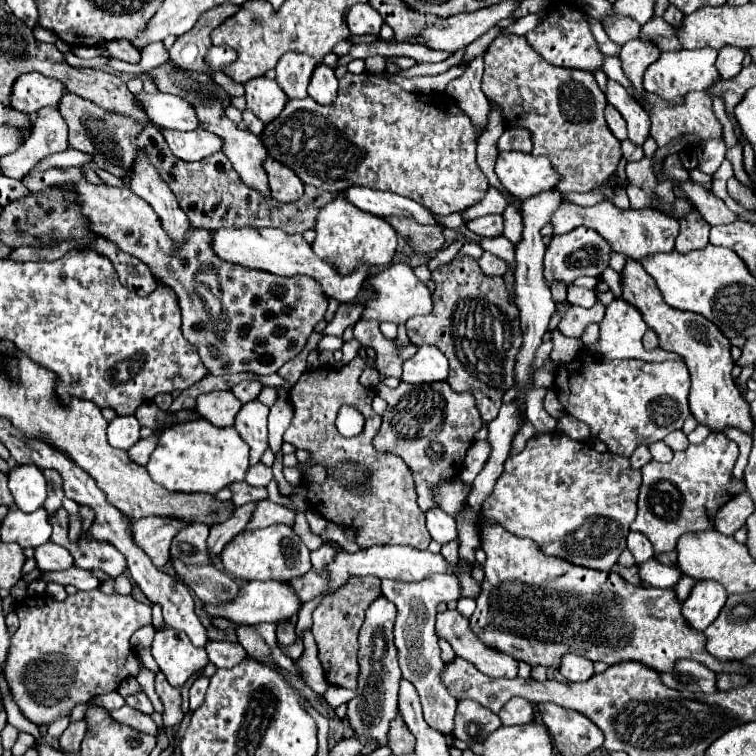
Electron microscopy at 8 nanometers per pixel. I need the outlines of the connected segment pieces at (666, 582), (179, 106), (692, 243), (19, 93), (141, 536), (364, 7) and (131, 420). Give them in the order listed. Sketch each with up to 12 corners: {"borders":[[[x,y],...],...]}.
{"borders":[[[641,563],[641,579],[651,587],[673,589],[681,579],[677,567]],[[135,93],[155,127],[193,131],[193,107],[177,95]],[[695,213],[679,219],[675,251],[709,243],[709,225]],[[39,73],[13,85],[11,105],[37,113],[59,105],[65,85]],[[145,517],[133,523],[133,541],[157,569],[169,561],[179,519]],[[369,3],[353,5],[351,35],[379,35],[381,15]],[[133,415],[115,417],[107,441],[129,449],[139,441],[141,425]]]}

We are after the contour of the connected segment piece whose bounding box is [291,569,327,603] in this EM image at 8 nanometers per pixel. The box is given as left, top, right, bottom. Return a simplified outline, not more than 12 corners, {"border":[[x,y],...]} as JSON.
{"border":[[311,569],[291,581],[299,601],[313,601],[327,585],[325,575]]}

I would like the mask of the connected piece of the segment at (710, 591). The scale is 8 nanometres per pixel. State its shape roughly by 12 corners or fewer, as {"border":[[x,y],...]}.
{"border":[[697,581],[683,601],[683,619],[703,631],[727,593],[715,581]]}

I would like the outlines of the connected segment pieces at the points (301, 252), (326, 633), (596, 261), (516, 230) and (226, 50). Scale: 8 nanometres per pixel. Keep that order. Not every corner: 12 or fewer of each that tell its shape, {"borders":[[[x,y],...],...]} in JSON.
{"borders":[[[283,229],[211,231],[233,265],[281,277],[307,275],[327,299],[353,301],[369,275],[335,273],[301,235]],[[353,577],[313,611],[329,685],[357,687],[357,631],[381,579]],[[589,227],[551,239],[545,279],[569,285],[609,267],[611,245]],[[507,205],[503,211],[505,231],[503,235],[517,245],[523,219],[515,205]],[[211,47],[205,61],[215,71],[233,63],[231,47]]]}

